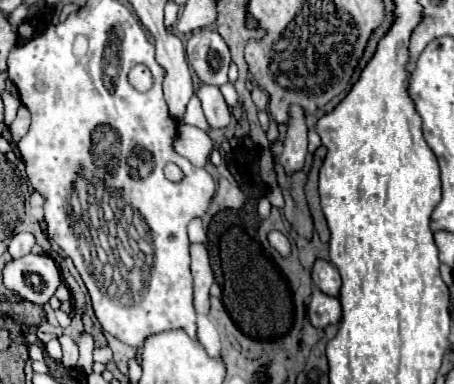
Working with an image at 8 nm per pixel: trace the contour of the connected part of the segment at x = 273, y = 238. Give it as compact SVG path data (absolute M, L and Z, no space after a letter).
M272 230L272 232L268 232L268 244L280 254L280 256L290 256L290 242L288 242L288 238L282 234L282 232L278 232L278 230Z

